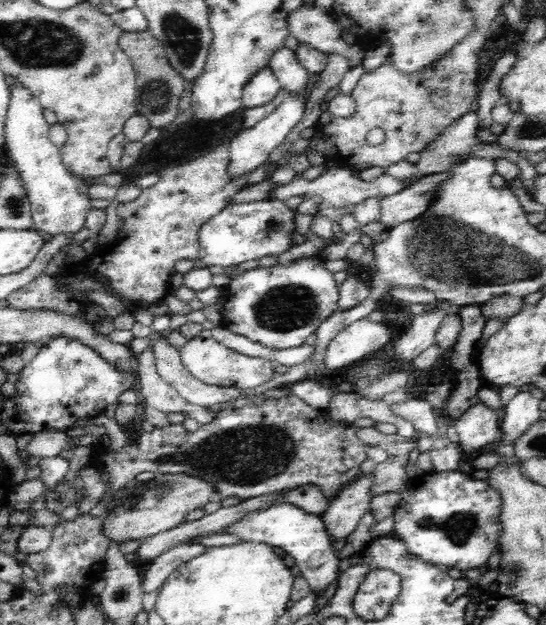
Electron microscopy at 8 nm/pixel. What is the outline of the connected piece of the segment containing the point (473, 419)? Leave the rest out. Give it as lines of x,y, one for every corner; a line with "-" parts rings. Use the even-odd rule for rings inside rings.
479,401
452,424
459,435
462,456
465,460
472,460
495,441
499,433
499,411

